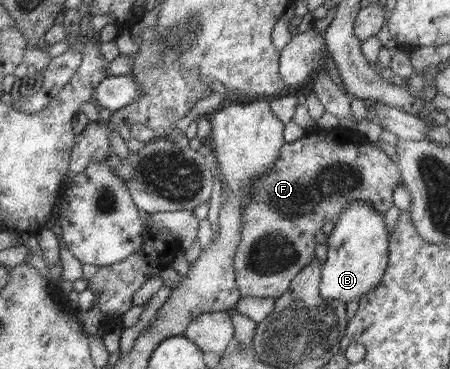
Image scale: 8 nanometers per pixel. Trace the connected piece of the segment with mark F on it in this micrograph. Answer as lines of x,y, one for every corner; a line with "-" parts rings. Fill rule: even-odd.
328,129
318,135
286,142
277,162
259,176
250,187
248,201
242,207
243,230
235,255
237,288
242,296
279,298
288,292
292,279
315,257
315,233
327,221
335,223
342,211
354,201
368,201
384,217
393,204
393,191
401,181
400,167
387,155
369,143
336,143

